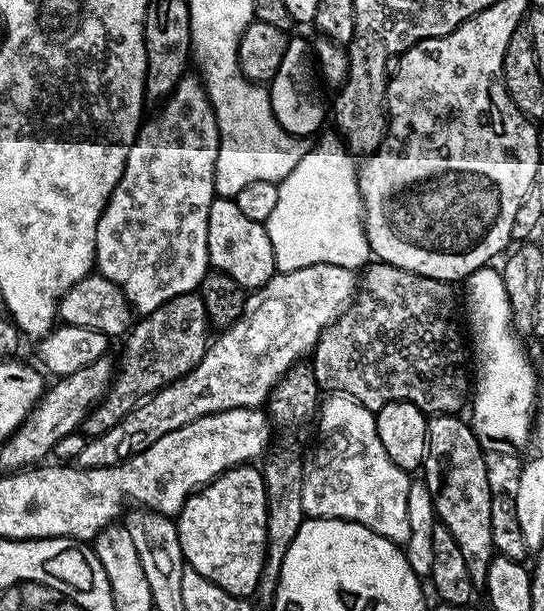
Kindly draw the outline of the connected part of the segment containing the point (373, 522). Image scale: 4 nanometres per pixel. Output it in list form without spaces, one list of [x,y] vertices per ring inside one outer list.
[[[330,393],[321,402],[316,414],[318,429],[327,433],[338,446],[334,453],[326,453],[314,466],[309,466],[304,475],[304,511],[307,518],[323,517],[324,519],[340,519],[355,521],[367,525],[376,535],[384,535],[384,539],[395,545],[405,546],[410,528],[408,527],[408,491],[410,490],[411,474],[407,470],[396,467],[392,459],[388,459],[388,451],[384,451],[384,443],[380,443],[380,435],[376,431],[375,414],[364,407],[347,393]]]

